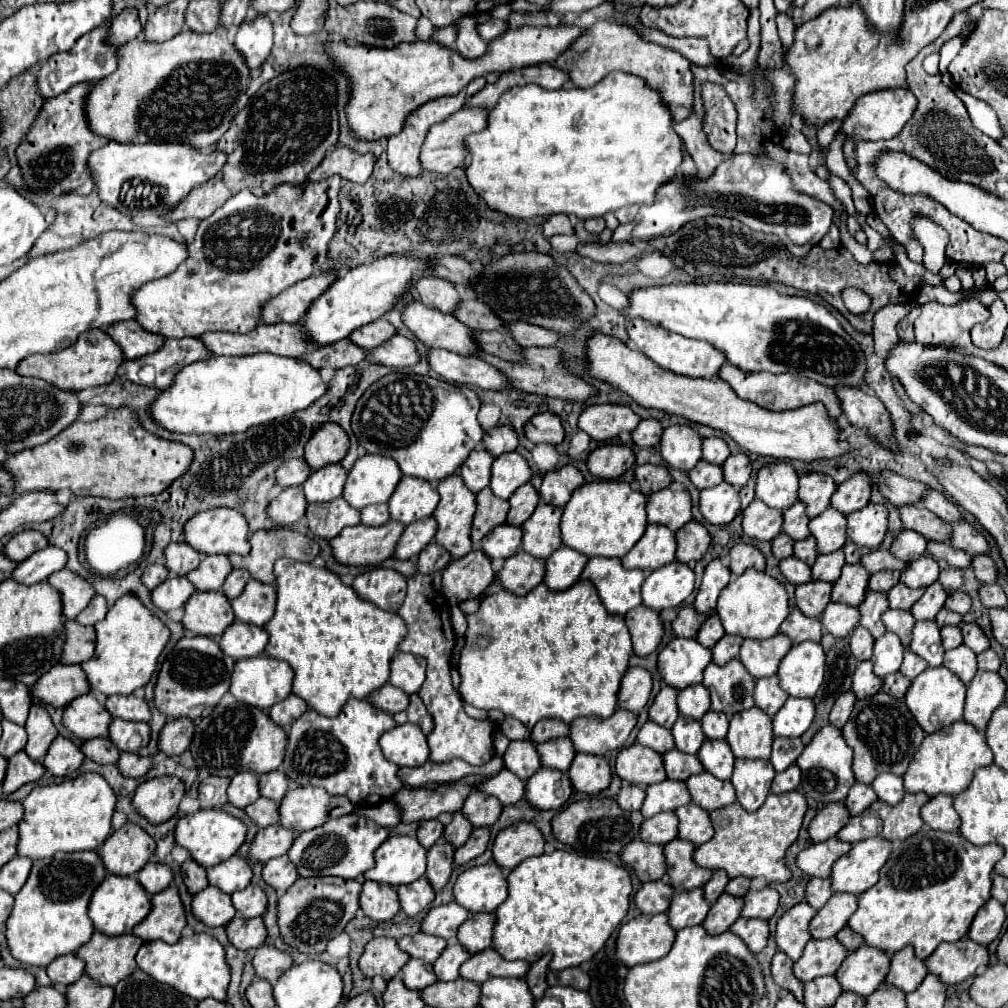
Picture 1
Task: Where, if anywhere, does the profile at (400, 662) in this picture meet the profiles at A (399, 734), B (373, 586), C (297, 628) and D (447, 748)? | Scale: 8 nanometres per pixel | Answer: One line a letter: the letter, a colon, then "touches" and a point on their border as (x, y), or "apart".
A: apart
B: apart
C: touches (389, 667)
D: touches (426, 667)

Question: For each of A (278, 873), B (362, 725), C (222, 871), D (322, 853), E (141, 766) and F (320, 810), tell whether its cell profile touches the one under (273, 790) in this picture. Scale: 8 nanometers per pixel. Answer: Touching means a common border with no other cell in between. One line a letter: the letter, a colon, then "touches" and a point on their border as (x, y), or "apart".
A: apart
B: touches (285, 775)
C: apart
D: apart
E: apart
F: touches (284, 795)

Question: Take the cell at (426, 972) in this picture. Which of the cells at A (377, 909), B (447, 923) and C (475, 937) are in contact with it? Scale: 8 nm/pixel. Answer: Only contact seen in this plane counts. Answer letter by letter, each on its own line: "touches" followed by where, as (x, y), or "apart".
A: apart
B: apart
C: apart

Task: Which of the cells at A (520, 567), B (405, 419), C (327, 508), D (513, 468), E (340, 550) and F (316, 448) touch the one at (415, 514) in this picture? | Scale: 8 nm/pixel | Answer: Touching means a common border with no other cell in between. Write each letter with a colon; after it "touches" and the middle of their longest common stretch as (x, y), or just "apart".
A: apart
B: touches (420, 478)
C: apart
D: apart
E: touches (398, 522)
F: apart

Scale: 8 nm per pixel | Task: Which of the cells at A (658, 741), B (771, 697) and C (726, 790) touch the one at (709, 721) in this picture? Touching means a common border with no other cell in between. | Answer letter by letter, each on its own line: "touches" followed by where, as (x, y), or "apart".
A: apart
B: apart
C: apart

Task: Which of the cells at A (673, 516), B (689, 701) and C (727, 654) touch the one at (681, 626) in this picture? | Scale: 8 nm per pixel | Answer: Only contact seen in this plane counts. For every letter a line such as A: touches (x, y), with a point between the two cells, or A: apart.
A: apart
B: apart
C: apart

